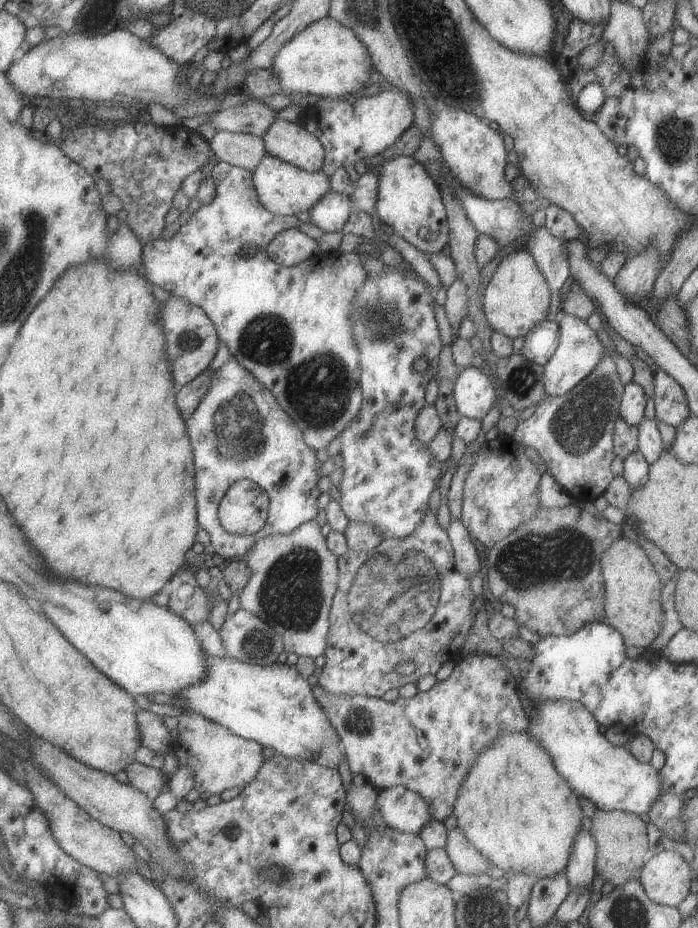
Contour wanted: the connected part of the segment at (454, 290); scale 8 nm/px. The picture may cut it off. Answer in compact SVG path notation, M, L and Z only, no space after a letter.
M459 277L447 290L445 310L449 321L452 323L447 337L451 343L454 343L459 338L458 331L460 330L462 321L470 314L468 285Z

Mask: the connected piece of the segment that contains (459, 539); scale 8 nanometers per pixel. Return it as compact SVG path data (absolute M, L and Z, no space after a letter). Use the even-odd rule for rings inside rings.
M451 517L447 533L454 545L456 568L467 577L478 574L481 560L477 554L477 546L471 540L471 532L465 527L461 517Z

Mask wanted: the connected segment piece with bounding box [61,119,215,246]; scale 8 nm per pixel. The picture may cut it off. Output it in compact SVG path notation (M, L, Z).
M140 119L135 124L114 123L111 127L83 127L81 124L74 124L73 130L63 141L61 148L67 157L85 168L95 179L101 178L110 184L111 192L121 198L124 210L128 214L125 223L134 229L146 246L148 243L157 241L161 232L165 230L167 226L165 218L169 210L174 208L174 199L180 192L184 180L209 164L209 160L215 156L214 150L210 142L199 132L179 124L170 127L155 126L148 120Z

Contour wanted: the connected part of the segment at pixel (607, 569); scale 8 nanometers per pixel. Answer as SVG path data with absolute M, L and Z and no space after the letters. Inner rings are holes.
M619 536L603 552L602 578L605 582L605 608L603 623L622 634L625 647L640 647L643 652L662 626L660 589L657 574L646 556L645 550L636 541Z

